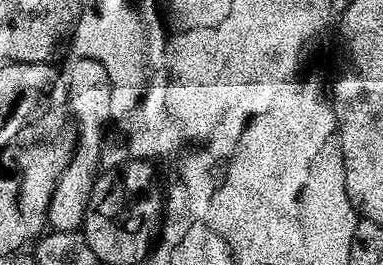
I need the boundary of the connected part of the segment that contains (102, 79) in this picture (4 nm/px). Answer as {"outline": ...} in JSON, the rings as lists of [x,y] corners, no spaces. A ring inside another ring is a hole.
{"outline":[[[76,57],[73,65],[66,69],[68,82],[68,112],[76,119],[76,137],[72,147],[72,158],[66,163],[66,171],[58,179],[54,187],[54,195],[48,208],[47,228],[57,233],[75,233],[83,226],[86,207],[90,203],[90,195],[94,191],[94,183],[100,168],[100,152],[106,136],[104,128],[112,121],[110,111],[110,75],[106,75],[106,67],[95,59]]]}

